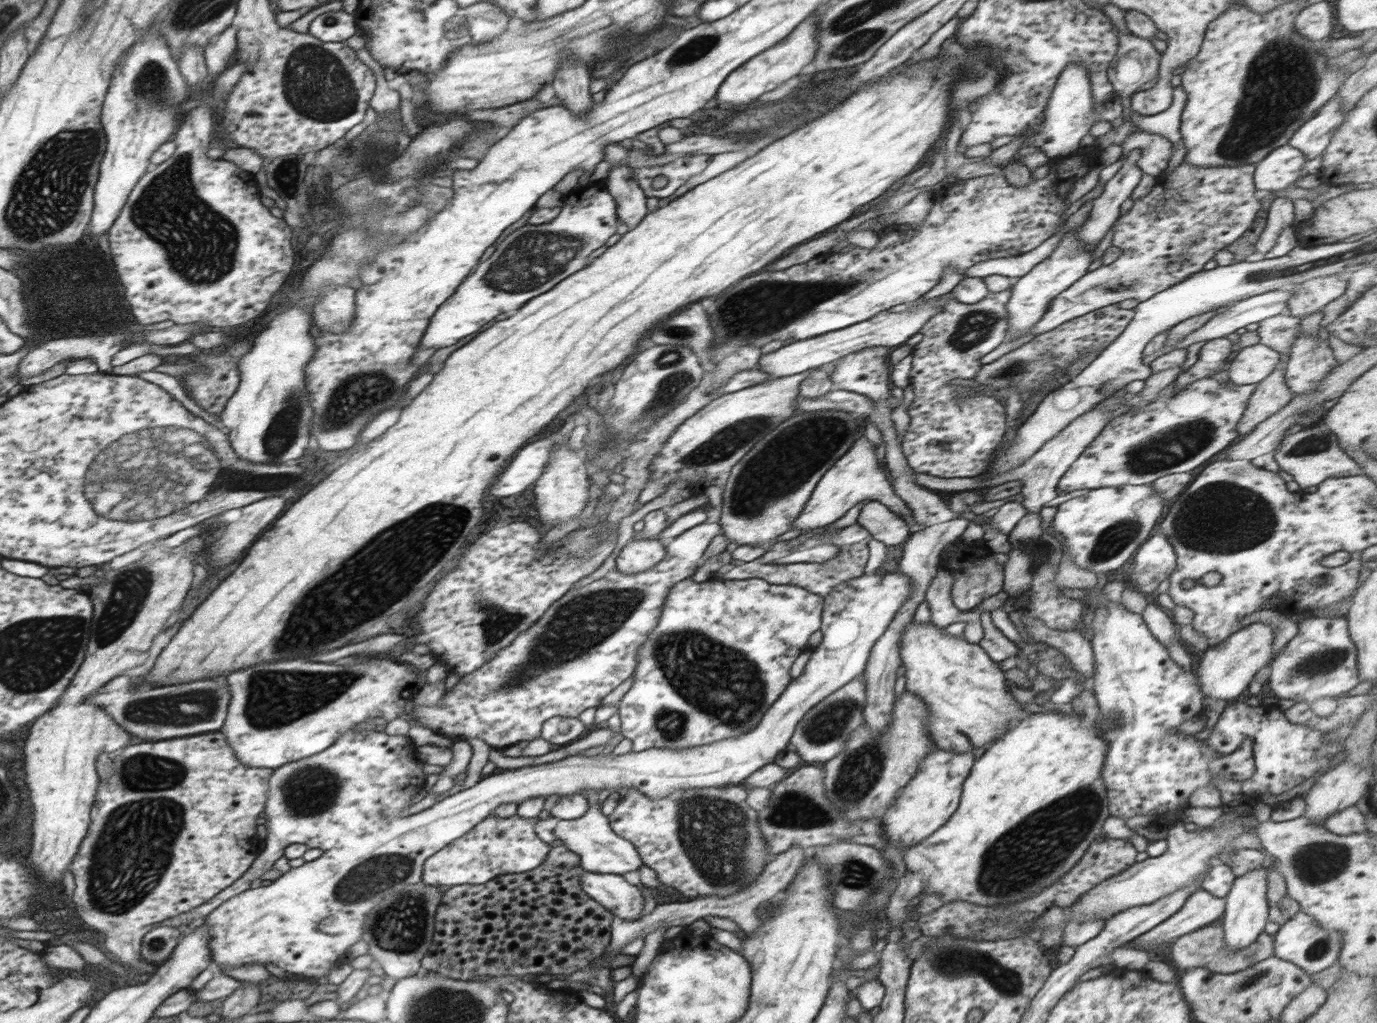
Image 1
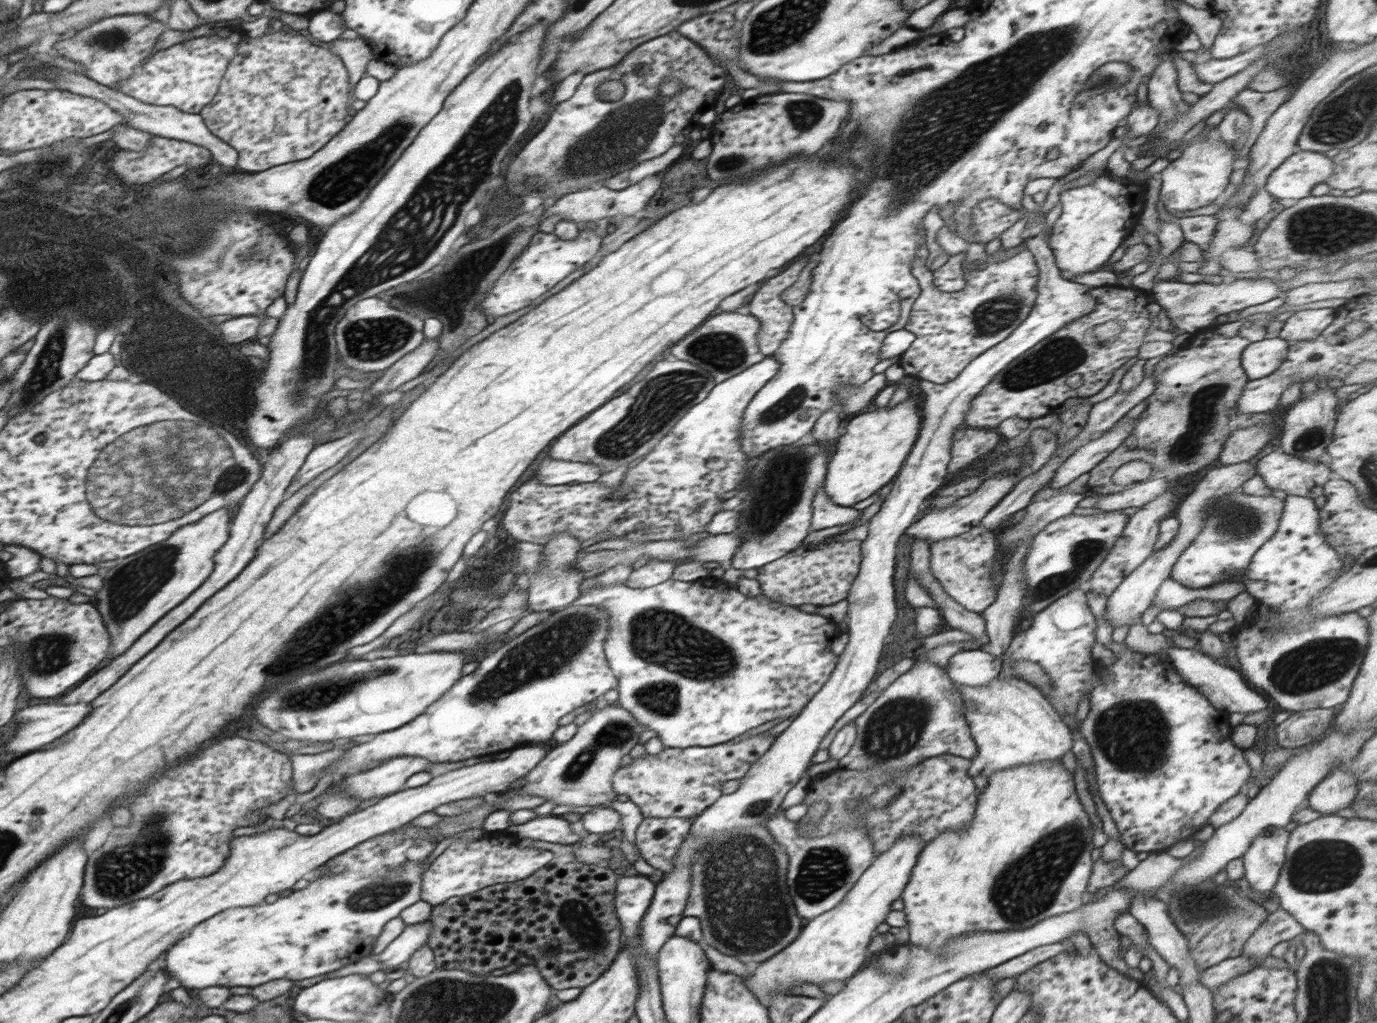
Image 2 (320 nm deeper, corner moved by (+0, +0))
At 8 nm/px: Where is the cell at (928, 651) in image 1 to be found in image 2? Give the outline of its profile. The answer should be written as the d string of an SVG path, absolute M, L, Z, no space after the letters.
M997 676L989 684L984 686L956 685L965 700L965 717L970 727L970 736L978 748L974 758L975 768L968 770L969 775L978 778L986 774L988 778L996 771L1004 771L1018 765L1040 763L1040 761L1062 761L1067 752L1070 752L1074 745L1071 728L1066 725L1059 712L1051 702L1043 695L1040 689L1032 686L1030 682L1022 678L1007 678Z

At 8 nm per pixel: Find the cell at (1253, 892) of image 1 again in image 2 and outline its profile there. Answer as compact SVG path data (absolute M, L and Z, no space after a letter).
M1275 827L1255 836L1243 854L1244 878L1258 894L1271 892L1278 882L1286 858L1291 831Z

